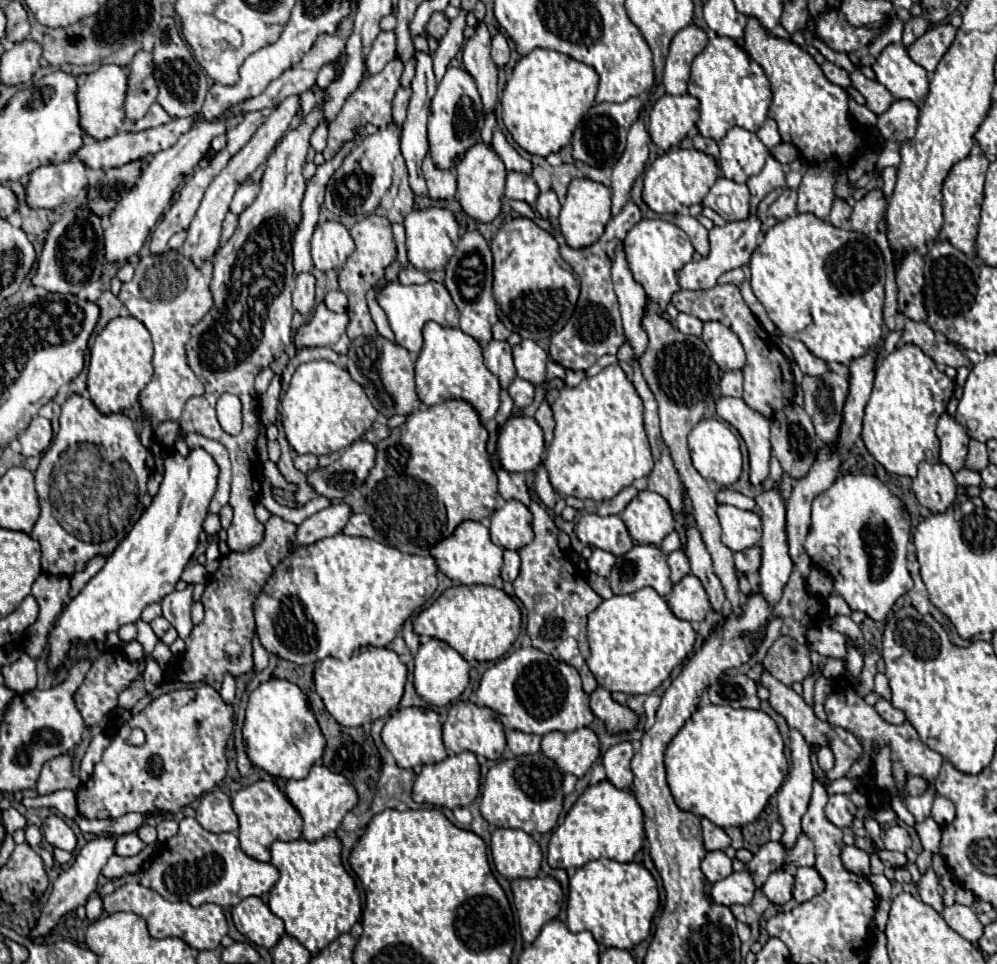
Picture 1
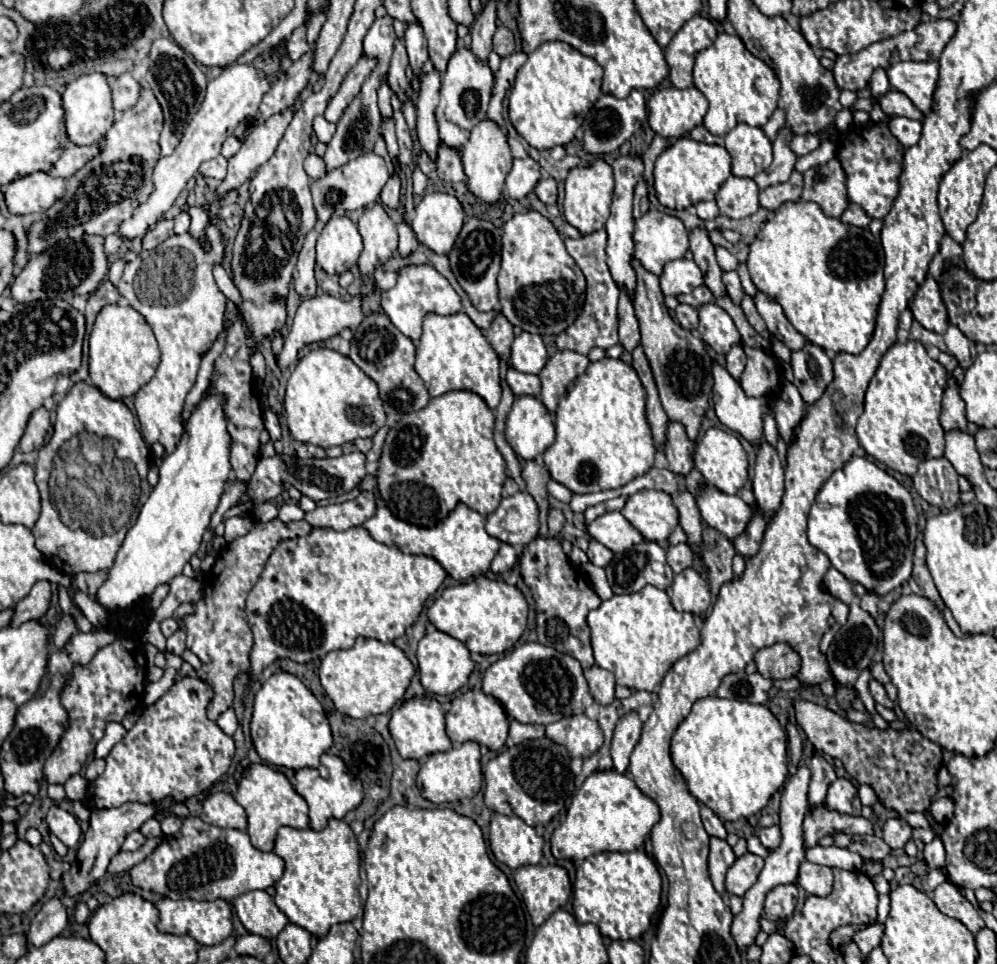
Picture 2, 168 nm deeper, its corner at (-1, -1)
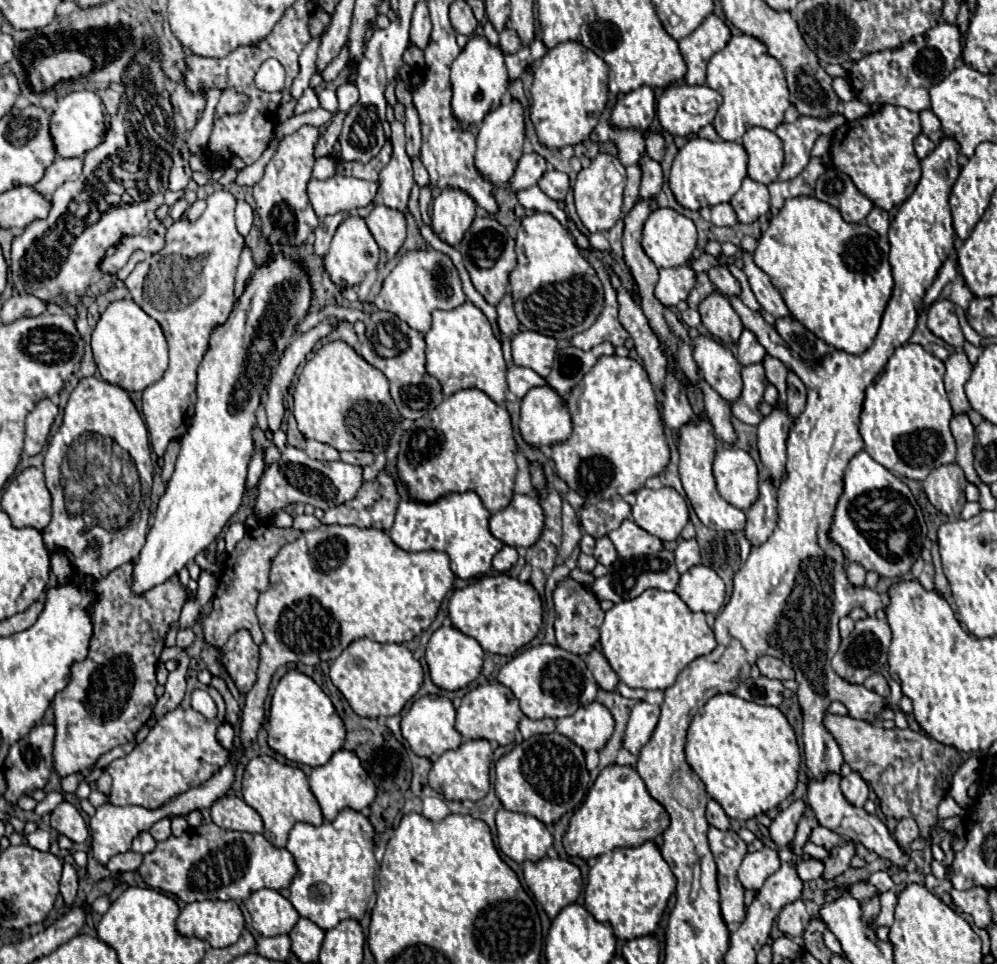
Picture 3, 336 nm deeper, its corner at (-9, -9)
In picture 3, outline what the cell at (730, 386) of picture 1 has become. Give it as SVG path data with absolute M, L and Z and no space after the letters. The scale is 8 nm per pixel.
M744 330L736 346L736 356L742 366L758 364L766 356L766 348L756 340L756 336L750 330Z

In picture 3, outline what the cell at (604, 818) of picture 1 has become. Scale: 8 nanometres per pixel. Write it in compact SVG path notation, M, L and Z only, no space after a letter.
M612 764L598 774L584 804L570 818L564 848L570 856L588 860L618 846L640 846L646 840L654 840L666 830L668 824L668 812L648 794L646 784L638 776L636 768Z

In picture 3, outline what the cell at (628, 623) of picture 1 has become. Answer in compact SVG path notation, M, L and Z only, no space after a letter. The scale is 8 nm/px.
M644 590L638 598L624 600L614 604L604 618L600 628L600 646L610 662L612 670L618 678L628 684L630 688L644 688L644 690L666 690L676 682L676 676L682 668L686 668L694 658L704 656L716 648L716 638L712 628L706 624L704 612L692 612L676 592L662 592L662 590Z

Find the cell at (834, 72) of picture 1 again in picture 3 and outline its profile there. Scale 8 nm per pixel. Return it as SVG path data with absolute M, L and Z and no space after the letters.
M938 24L892 50L882 50L868 54L854 62L848 72L852 90L864 104L900 104L912 112L922 112L930 108L930 88L944 80L954 68L962 54L962 36L956 24Z

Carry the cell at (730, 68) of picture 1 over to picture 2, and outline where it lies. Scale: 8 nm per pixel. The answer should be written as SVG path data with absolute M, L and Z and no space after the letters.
M726 32L718 34L712 46L698 52L694 64L694 86L710 102L710 108L704 116L704 126L714 136L724 136L740 122L762 128L776 110L780 98L780 82L774 70L752 56L738 36L730 36Z

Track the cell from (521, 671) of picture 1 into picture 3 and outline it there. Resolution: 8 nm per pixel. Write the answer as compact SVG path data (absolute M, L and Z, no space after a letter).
M540 644L518 652L510 662L506 662L498 672L498 682L508 686L520 700L522 712L532 720L570 716L576 708L596 700L596 680L586 668L582 656L562 650L552 644Z

